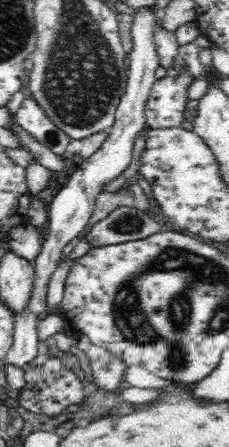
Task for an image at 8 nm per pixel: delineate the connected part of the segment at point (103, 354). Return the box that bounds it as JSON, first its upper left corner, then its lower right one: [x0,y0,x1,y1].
[76,333,128,392]

